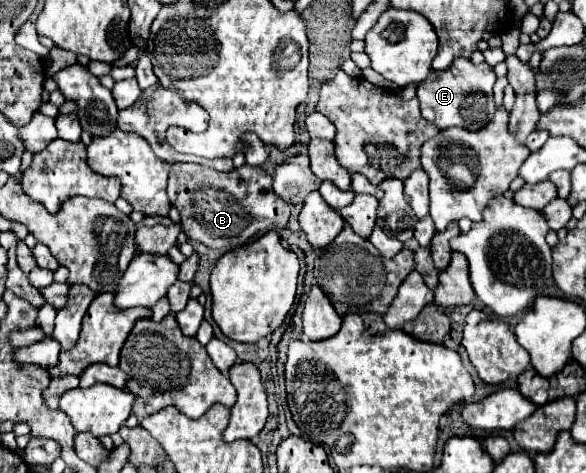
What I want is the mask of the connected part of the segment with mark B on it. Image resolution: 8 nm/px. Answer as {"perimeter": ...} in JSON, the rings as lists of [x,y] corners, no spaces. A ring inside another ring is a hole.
{"perimeter":[[[175,163],[171,165],[167,195],[181,215],[183,233],[191,241],[203,243],[211,249],[231,251],[249,243],[255,235],[287,227],[289,205],[275,195],[271,183],[271,175],[261,167],[243,165],[243,169],[219,173],[195,163]]]}

